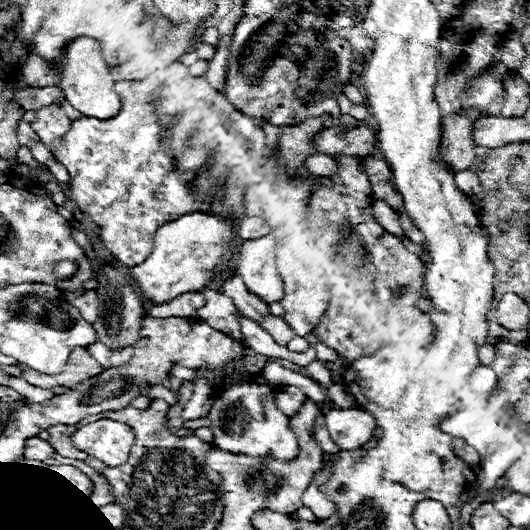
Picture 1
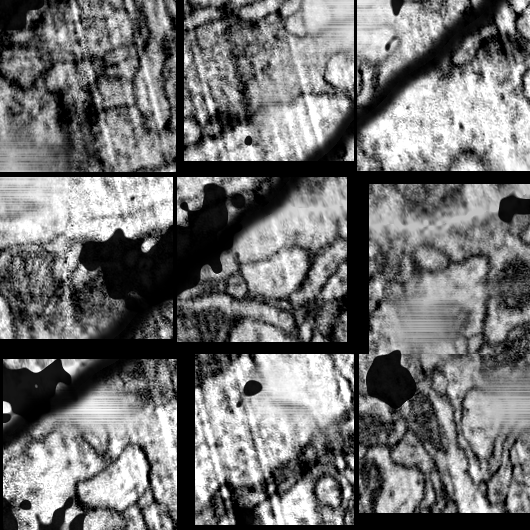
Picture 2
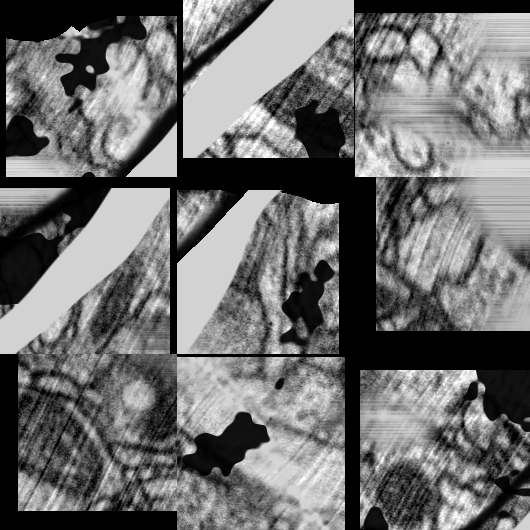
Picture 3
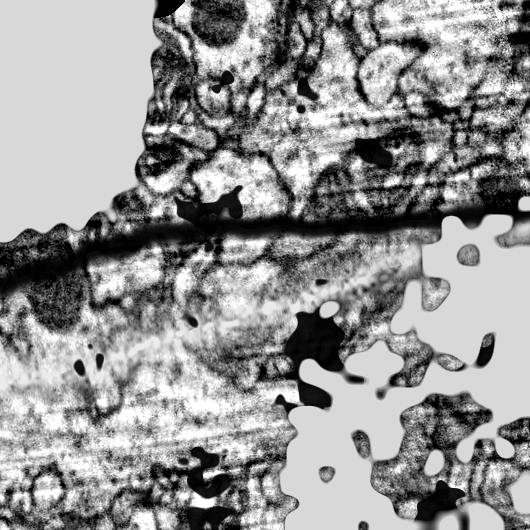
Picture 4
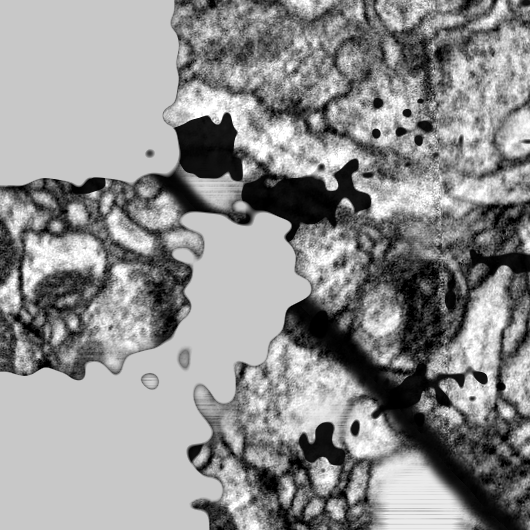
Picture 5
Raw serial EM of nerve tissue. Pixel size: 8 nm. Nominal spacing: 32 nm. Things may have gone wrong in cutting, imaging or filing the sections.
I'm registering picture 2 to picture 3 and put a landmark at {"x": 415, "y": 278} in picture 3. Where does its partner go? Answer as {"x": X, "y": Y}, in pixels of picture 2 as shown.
{"x": 334, "y": 416}

